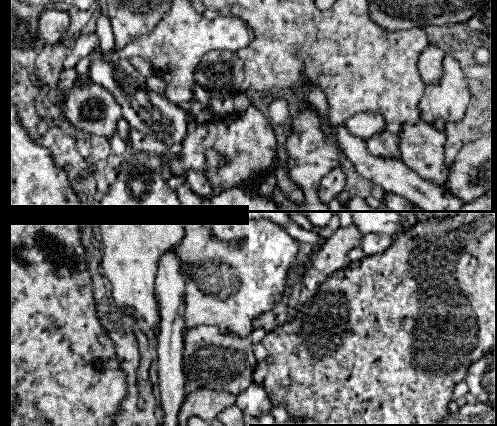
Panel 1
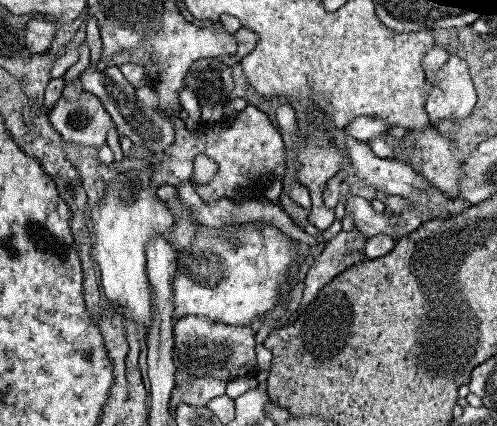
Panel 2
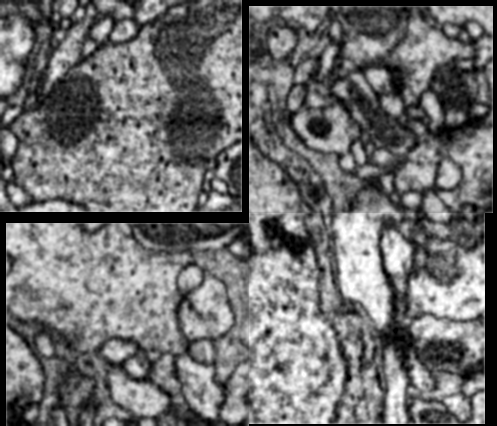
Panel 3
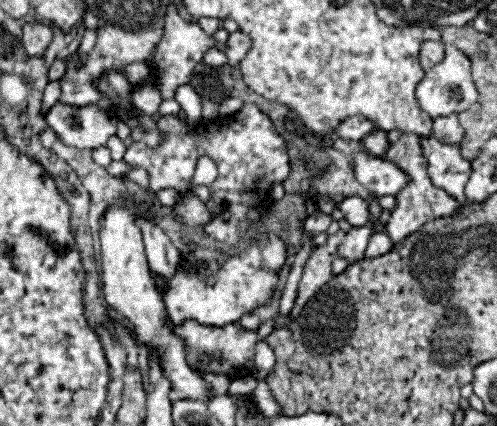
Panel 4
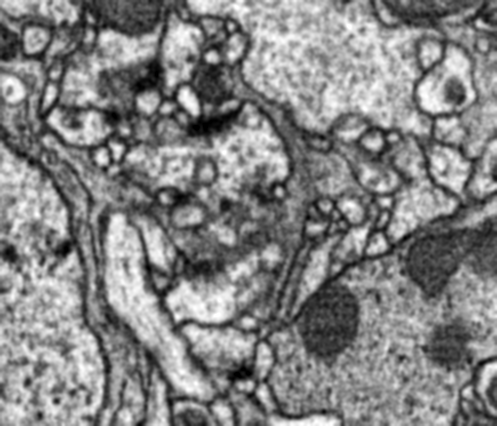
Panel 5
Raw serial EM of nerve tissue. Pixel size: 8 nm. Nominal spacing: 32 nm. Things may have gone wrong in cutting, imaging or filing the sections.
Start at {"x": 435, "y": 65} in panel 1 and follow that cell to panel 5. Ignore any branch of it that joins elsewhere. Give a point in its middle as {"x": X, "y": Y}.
{"x": 430, "y": 52}

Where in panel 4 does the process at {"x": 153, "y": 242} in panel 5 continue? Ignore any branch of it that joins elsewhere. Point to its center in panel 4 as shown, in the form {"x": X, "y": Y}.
{"x": 163, "y": 257}

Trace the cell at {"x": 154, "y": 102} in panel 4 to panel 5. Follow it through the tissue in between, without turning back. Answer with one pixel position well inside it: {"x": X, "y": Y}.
{"x": 147, "y": 102}

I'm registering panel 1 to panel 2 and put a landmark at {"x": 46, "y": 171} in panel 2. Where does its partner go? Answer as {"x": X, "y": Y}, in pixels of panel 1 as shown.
{"x": 57, "y": 163}

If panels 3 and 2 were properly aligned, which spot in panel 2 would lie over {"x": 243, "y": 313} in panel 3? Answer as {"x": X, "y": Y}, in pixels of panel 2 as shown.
{"x": 486, "y": 91}

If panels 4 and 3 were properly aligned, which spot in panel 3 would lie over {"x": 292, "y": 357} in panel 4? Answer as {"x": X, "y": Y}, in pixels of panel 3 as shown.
{"x": 37, "y": 142}

